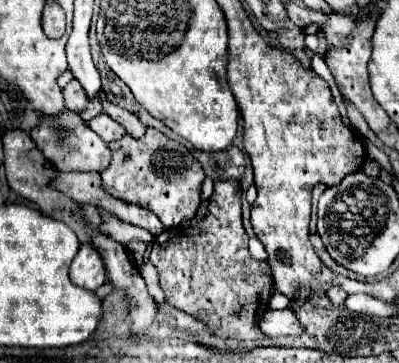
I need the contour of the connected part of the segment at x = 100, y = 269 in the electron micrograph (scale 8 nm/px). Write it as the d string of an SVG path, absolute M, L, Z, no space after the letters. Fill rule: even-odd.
M82 243L70 265L70 281L82 289L96 291L106 283L106 271L98 251L90 243Z

